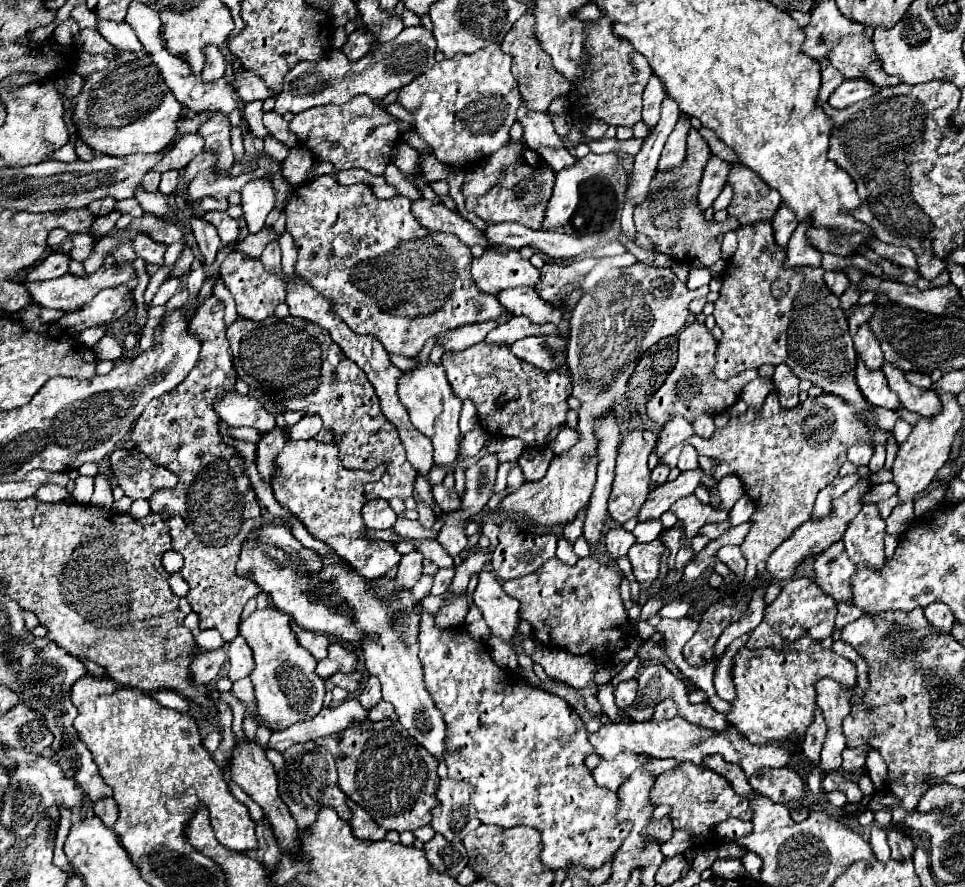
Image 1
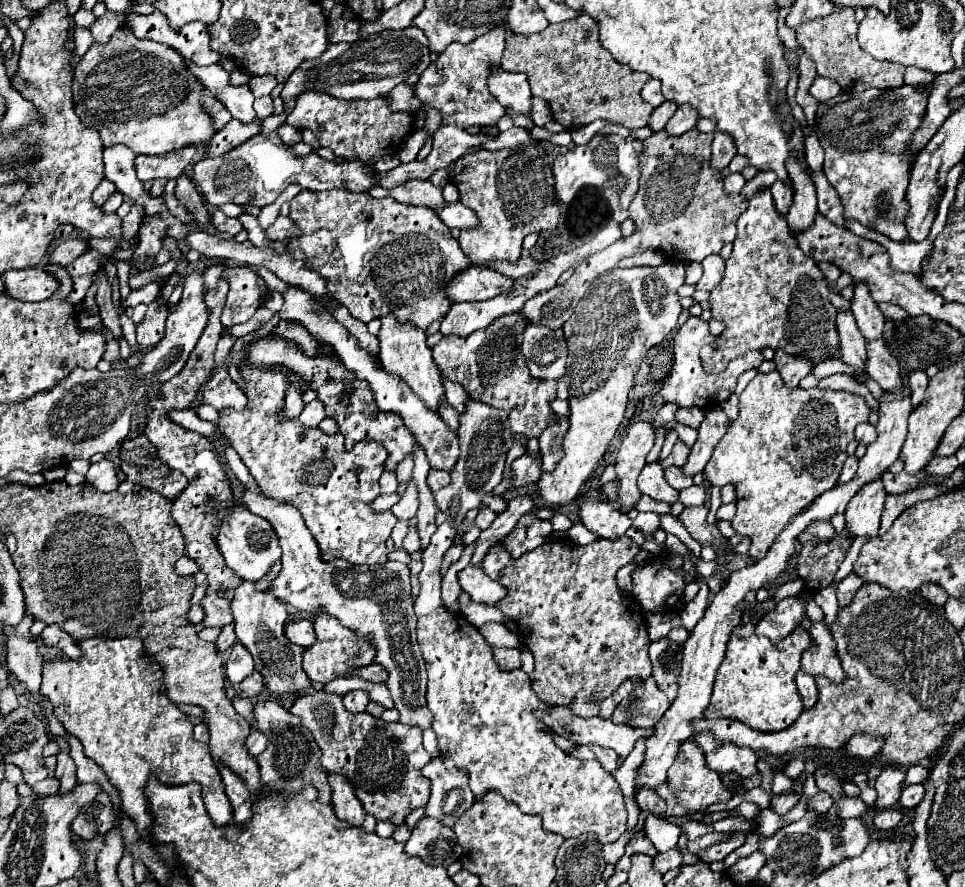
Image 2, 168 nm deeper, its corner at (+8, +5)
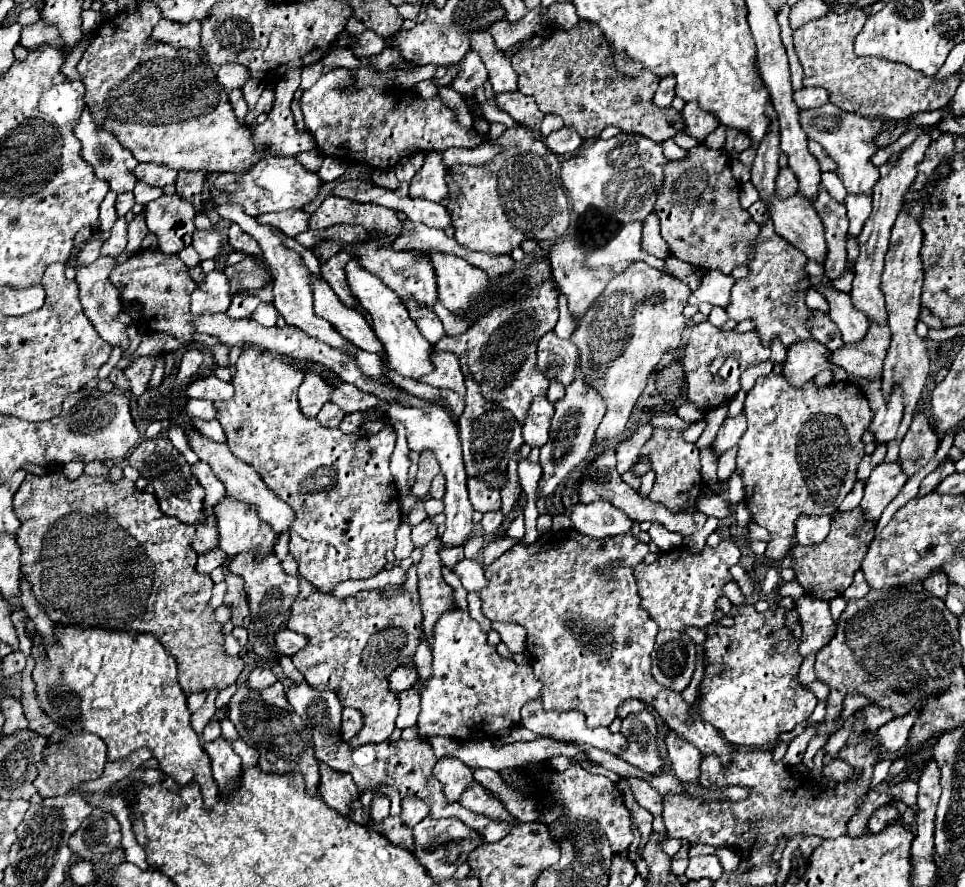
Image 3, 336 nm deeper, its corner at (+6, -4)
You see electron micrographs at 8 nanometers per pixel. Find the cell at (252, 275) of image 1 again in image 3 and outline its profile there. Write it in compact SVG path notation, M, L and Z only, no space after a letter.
M235 293L233 301L227 309L229 317L233 319L243 319L243 317L251 317L251 313L255 311L255 307L259 305L259 295L257 293Z

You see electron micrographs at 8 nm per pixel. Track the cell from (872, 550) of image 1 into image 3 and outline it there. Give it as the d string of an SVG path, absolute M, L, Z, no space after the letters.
M897 461L877 465L865 483L865 495L861 501L865 519L877 523L883 509L897 497L905 481L907 477L901 473L901 467Z

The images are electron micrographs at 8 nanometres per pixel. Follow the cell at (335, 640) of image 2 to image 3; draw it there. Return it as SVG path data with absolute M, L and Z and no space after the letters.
M359 591L355 597L345 597L345 599L335 599L327 593L313 593L307 599L295 599L295 603L291 605L287 627L309 637L307 647L291 657L293 665L303 673L309 685L313 685L315 689L333 691L343 707L355 707L365 717L365 727L349 741L353 749L365 743L381 743L389 739L389 735L393 733L399 701L397 695L389 691L387 677L393 669L401 665L401 659L405 655L415 653L421 635L421 619L423 619L421 607L411 603L407 591L403 595L387 593L385 597L381 597L377 591Z

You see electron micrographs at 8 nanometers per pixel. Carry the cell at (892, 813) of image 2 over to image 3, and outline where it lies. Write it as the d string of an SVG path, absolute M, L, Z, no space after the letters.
M881 807L871 815L867 827L871 833L879 833L881 829L885 829L885 825L893 823L897 817L899 817L899 811L895 807Z

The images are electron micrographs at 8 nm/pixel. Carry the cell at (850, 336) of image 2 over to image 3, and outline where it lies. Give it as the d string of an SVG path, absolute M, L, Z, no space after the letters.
M819 289L827 301L829 301L829 317L831 321L837 325L837 329L841 331L841 339L845 345L855 345L859 343L867 331L869 331L869 321L867 317L857 311L849 299L849 293L841 293L841 291L825 291Z

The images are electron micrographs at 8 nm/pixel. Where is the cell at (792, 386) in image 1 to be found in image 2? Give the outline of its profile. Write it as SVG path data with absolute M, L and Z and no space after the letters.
M777 350L775 352L775 364L777 364L777 370L783 378L783 382L791 388L791 386L797 386L801 378L805 378L817 364L813 360L807 360L803 356L791 356L783 350Z

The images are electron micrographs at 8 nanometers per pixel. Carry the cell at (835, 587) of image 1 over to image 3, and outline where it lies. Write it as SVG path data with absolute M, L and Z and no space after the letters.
M829 515L821 517L801 517L797 521L797 541L799 545L817 545L829 535Z

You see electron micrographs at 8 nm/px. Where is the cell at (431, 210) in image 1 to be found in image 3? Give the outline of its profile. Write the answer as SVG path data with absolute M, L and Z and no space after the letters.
M433 151L425 157L423 167L415 175L415 185L411 185L409 197L427 199L439 203L447 195L445 185L445 167L441 163L441 153Z

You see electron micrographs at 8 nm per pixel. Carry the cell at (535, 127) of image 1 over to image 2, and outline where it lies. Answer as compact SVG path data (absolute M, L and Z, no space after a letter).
M491 66L491 76L487 80L489 92L503 104L527 116L531 110L531 92L527 76L519 72L507 72L501 66Z

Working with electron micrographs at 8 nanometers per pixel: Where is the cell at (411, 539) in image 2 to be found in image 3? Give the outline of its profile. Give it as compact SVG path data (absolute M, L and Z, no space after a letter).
M427 519L423 523L419 523L417 527L413 527L411 539L413 539L415 549L421 549L423 545L427 545L435 535L437 535L437 525L431 523L431 521L427 521Z

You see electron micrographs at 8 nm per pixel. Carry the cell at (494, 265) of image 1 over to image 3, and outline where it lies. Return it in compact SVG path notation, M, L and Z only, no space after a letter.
M525 127L507 129L497 139L497 143L503 145L503 153L497 159L493 159L489 165L475 167L459 164L447 171L445 177L447 187L449 187L447 209L453 215L453 229L455 229L457 243L479 253L509 255L525 239L551 239L551 241L561 239L571 223L571 213L567 211L569 201L565 197L561 179L559 179L559 167L561 167L559 157L551 153L535 137L535 133Z

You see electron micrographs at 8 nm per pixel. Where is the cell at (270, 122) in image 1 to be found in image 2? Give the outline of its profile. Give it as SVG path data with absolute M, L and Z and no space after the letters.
M289 124L279 126L279 128L277 128L277 134L279 134L279 138L281 138L287 146L293 146L293 144L301 142L301 130L295 128L295 126L289 126Z

